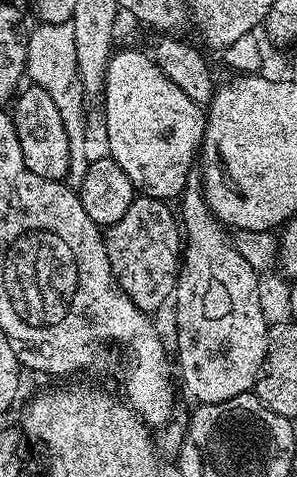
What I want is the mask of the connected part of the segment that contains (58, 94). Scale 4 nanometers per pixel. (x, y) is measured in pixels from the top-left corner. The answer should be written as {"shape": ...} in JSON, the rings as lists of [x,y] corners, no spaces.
{"shape":[[[71,23],[37,24],[33,33],[27,34],[28,67],[26,77],[29,82],[50,94],[50,99],[58,107],[62,127],[66,127],[66,139],[70,139],[70,167],[67,184],[79,187],[86,179],[90,154],[88,154],[88,129],[84,126],[84,101],[86,94],[79,77],[77,48],[75,47],[74,27]]]}

